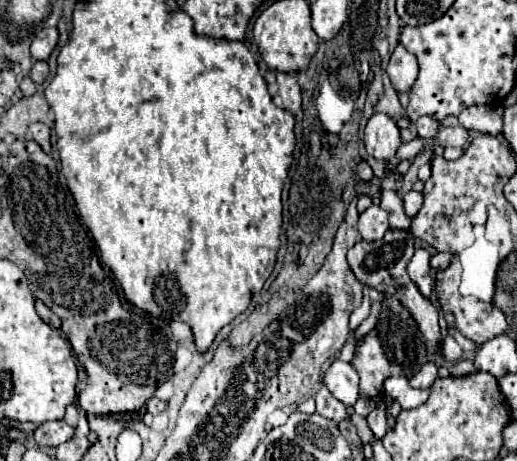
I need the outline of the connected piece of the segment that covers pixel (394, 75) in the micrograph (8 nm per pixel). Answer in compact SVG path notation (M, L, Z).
M397 45L393 55L391 55L391 61L387 65L387 73L389 73L389 79L395 87L395 91L407 93L419 75L417 57L413 53L405 51L403 45Z

